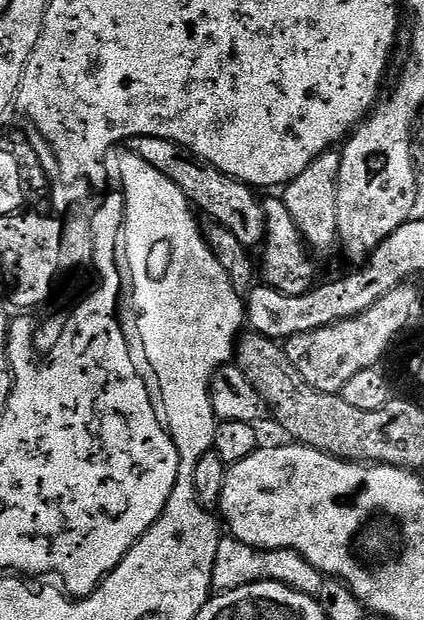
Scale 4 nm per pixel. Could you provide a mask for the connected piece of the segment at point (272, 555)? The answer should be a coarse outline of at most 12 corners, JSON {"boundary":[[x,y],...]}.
{"boundary":[[220,540],[215,591],[276,581],[302,593],[323,573],[292,549],[255,549]]}

